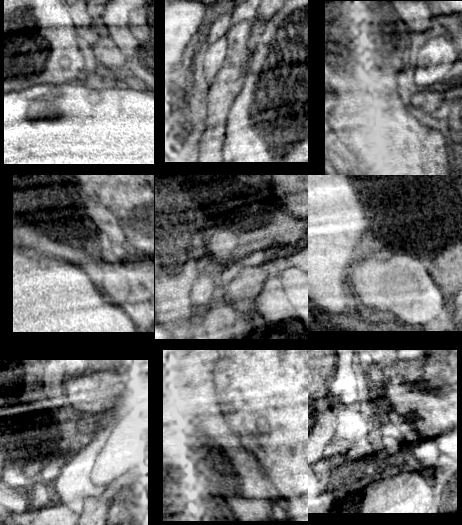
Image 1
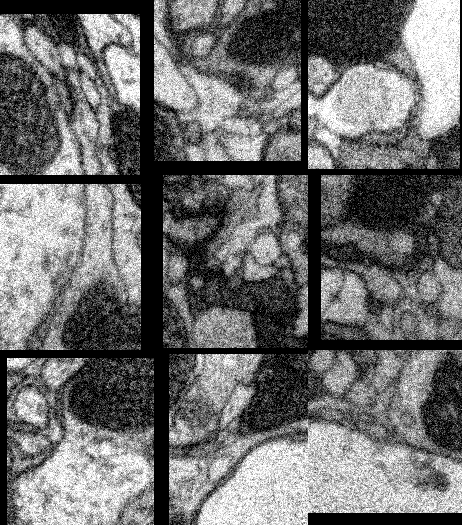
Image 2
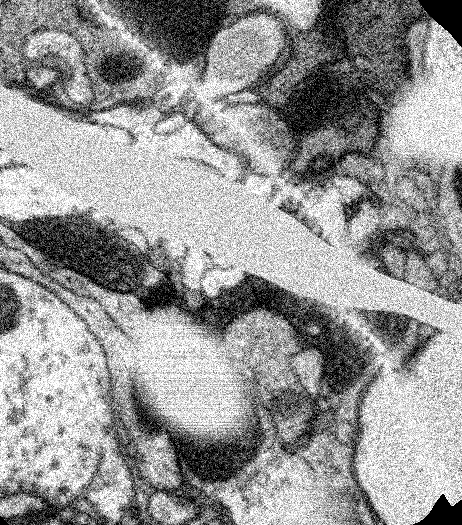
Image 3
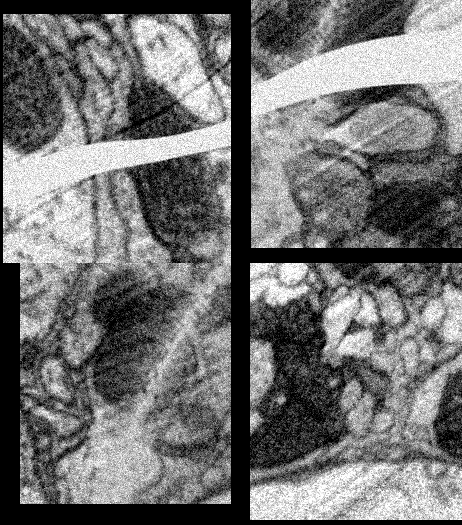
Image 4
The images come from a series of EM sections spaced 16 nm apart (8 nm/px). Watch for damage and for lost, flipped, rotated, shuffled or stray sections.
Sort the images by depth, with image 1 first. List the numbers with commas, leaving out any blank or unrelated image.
1, 2, 4, 3

